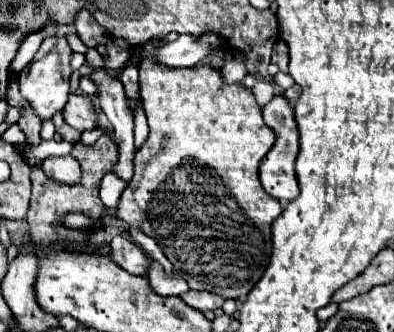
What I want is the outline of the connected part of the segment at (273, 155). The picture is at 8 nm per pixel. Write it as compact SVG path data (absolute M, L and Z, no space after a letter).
M276 96L268 106L264 106L264 124L272 126L272 130L276 134L276 142L262 160L260 180L262 180L264 190L270 196L274 196L280 202L290 202L298 196L298 180L296 180L296 172L294 172L294 162L298 156L298 128L296 128L296 120L292 116L292 108L284 96Z

